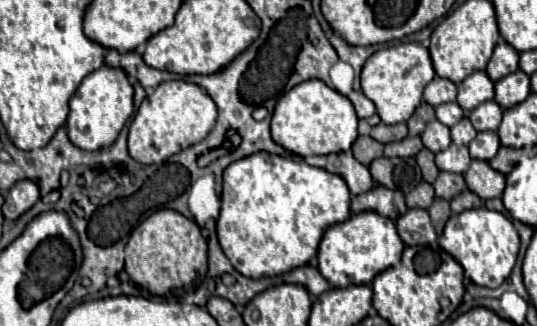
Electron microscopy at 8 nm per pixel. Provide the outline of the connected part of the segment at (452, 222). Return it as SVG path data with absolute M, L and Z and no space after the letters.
M478 207L452 215L446 221L446 227L440 235L440 245L464 267L464 273L476 285L500 287L506 281L506 277L512 273L512 267L516 263L520 237L512 221L506 219L502 213L490 211L486 207Z

